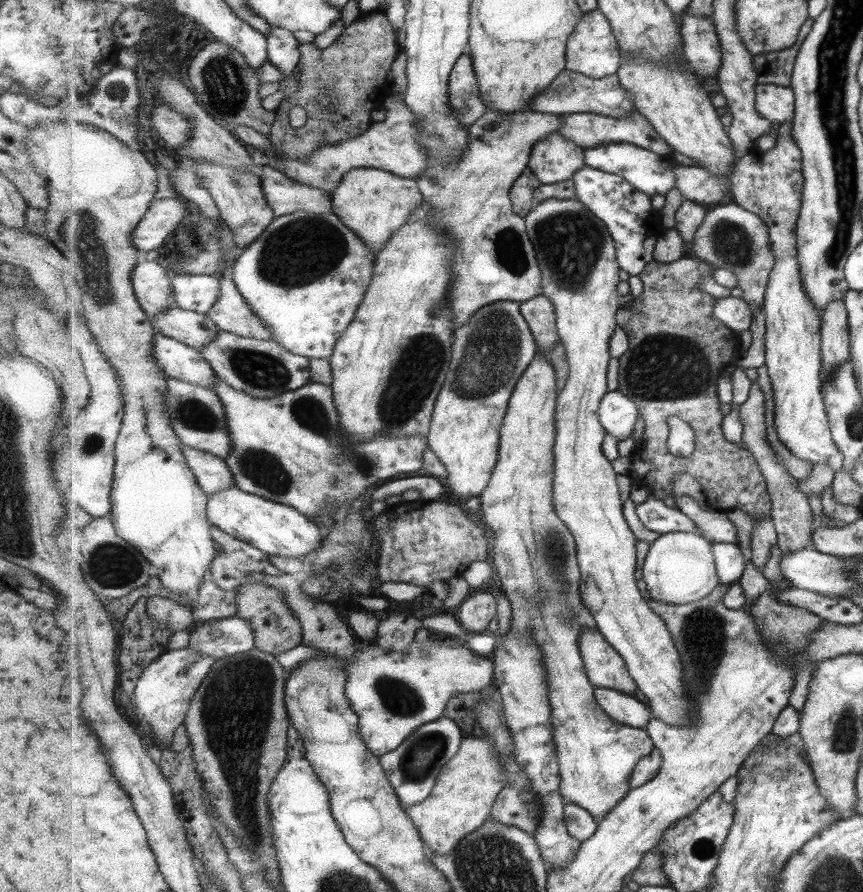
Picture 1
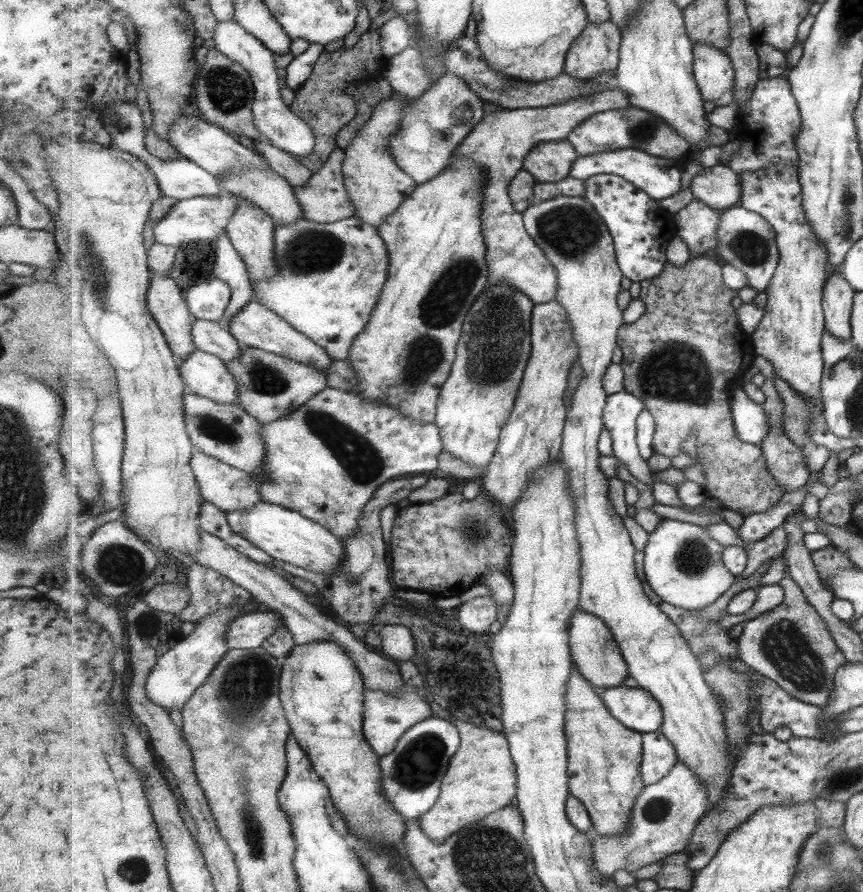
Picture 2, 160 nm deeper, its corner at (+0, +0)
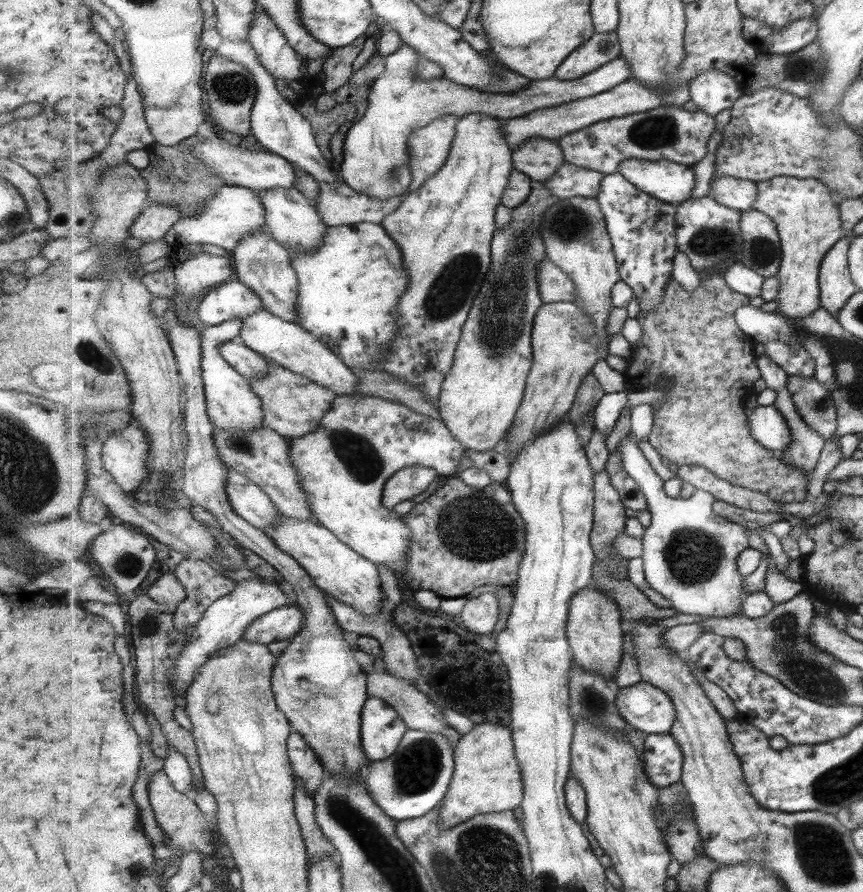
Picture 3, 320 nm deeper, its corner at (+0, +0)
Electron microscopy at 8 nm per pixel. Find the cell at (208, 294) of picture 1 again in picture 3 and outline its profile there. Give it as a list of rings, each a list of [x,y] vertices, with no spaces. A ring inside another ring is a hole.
[[[239,278],[209,290],[203,297],[197,313],[205,326],[217,326],[232,318],[249,318],[264,308],[261,297]]]

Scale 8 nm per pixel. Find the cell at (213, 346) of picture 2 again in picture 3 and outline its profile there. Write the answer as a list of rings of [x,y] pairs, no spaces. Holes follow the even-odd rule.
[[[238,339],[226,342],[219,350],[223,358],[227,359],[239,374],[250,380],[270,374],[270,362]]]

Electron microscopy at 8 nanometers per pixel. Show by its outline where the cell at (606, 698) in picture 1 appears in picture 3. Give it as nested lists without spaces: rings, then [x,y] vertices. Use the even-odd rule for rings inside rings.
[[[645,681],[621,688],[618,707],[627,722],[644,735],[670,734],[678,721],[671,695]]]

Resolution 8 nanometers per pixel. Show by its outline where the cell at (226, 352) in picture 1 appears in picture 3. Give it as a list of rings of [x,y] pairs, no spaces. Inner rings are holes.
[[[270,362],[270,374],[262,378],[251,379],[254,391],[262,398],[267,428],[272,428],[283,435],[283,438],[301,438],[306,434],[315,432],[321,425],[326,414],[334,408],[335,399],[338,397],[335,392],[326,386],[319,386],[310,378],[297,374],[276,362]]]

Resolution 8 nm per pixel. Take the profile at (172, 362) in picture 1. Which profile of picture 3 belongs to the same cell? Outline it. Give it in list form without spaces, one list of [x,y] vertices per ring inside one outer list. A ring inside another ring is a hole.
[[[232,318],[217,326],[205,326],[201,340],[201,368],[206,382],[208,414],[216,428],[236,428],[237,430],[259,430],[264,426],[266,414],[262,398],[254,391],[251,380],[227,362],[221,354],[221,346],[230,340],[239,339],[244,325],[243,318]]]

